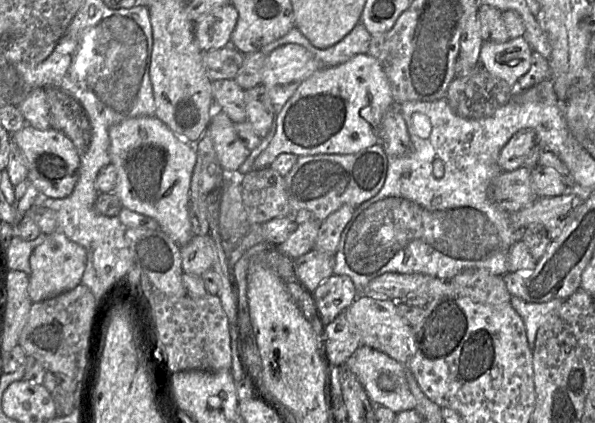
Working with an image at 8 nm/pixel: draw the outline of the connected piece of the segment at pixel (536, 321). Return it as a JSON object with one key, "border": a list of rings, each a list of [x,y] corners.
{"border":[[[511,297],[511,305],[525,324],[528,345],[532,351],[535,347],[539,327],[552,312],[557,310],[563,304],[564,301],[565,299],[552,299],[545,303],[529,303],[519,297]]]}

